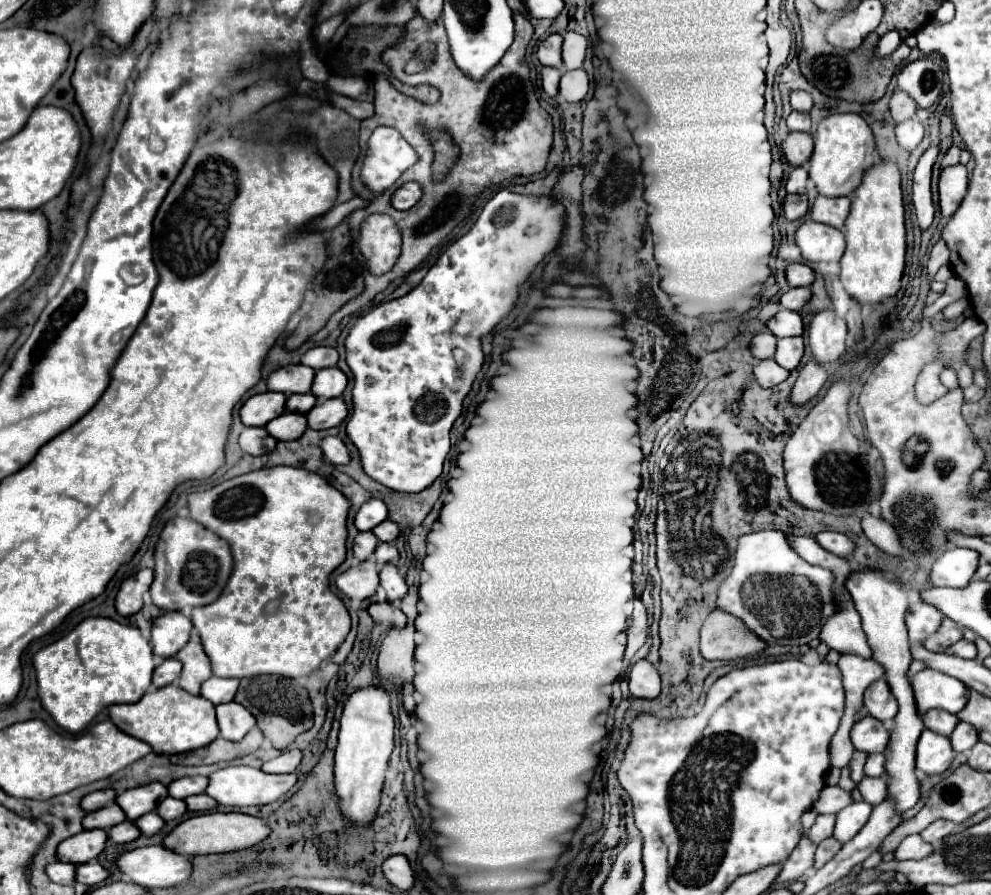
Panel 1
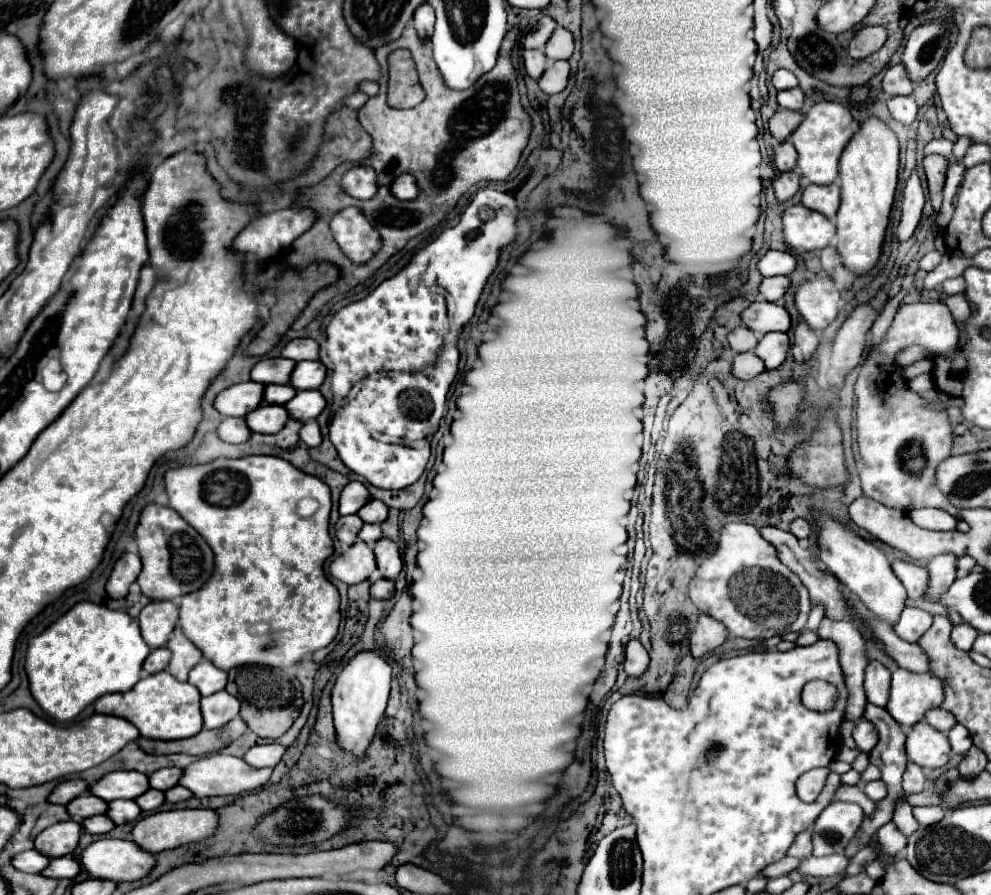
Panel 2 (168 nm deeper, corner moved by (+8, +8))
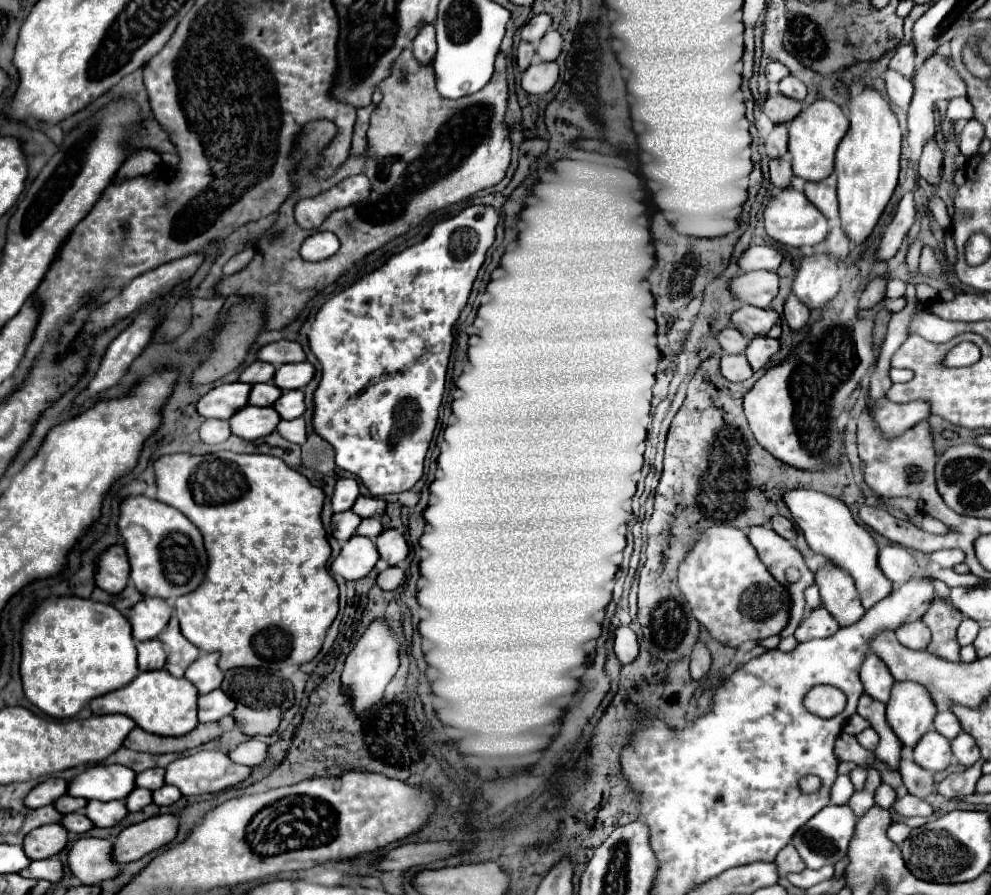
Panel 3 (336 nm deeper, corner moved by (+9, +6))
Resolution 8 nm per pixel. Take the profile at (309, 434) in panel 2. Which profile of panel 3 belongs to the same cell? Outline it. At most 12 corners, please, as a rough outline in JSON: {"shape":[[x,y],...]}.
{"shape":[[281,419],[275,431],[291,443],[305,443],[305,419]]}

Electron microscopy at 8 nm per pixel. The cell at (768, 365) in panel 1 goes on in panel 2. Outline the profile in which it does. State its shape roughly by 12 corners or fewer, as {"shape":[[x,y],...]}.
{"shape":[[750,351],[734,357],[732,373],[738,379],[754,379],[766,365]]}

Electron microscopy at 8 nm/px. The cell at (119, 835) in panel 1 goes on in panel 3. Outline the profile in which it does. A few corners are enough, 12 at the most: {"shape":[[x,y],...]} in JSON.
{"shape":[[67,813],[61,825],[71,833],[85,833],[93,823],[83,813]]}

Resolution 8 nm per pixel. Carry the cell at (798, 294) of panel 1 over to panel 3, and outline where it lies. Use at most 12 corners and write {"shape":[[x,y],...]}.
{"shape":[[773,271],[741,273],[729,291],[765,309],[779,291]]}

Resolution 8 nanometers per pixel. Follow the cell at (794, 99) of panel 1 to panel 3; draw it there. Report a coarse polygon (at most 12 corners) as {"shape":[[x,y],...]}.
{"shape":[[777,61],[765,67],[769,83],[779,83],[789,69]]}

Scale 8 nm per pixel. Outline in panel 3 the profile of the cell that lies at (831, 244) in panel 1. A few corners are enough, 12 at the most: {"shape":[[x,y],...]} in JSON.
{"shape":[[781,189],[763,211],[771,239],[817,245],[829,223],[803,191]]}

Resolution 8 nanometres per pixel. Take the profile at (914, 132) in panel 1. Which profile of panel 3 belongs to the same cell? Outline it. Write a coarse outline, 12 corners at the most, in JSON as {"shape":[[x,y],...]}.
{"shape":[[887,69],[889,99],[907,109],[913,83],[895,69]]}

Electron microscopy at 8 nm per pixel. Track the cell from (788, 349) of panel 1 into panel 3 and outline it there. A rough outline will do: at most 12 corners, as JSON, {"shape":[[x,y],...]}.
{"shape":[[755,337],[745,349],[757,371],[779,351],[779,341]]}

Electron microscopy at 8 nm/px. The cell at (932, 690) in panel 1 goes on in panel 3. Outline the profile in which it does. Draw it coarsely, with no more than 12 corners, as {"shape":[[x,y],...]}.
{"shape":[[897,681],[887,723],[909,753],[937,709],[923,685]]}

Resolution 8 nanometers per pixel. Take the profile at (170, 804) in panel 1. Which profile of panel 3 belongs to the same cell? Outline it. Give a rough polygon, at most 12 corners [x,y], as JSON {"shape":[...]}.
{"shape":[[135,787],[125,799],[125,807],[141,811],[149,805],[151,791]]}

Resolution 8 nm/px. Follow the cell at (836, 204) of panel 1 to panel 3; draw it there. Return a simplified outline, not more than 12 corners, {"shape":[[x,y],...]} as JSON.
{"shape":[[835,173],[819,183],[805,183],[807,199],[837,221]]}

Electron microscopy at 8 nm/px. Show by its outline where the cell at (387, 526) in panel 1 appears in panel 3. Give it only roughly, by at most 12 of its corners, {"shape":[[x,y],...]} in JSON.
{"shape":[[359,495],[351,511],[359,517],[381,517],[385,501]]}

